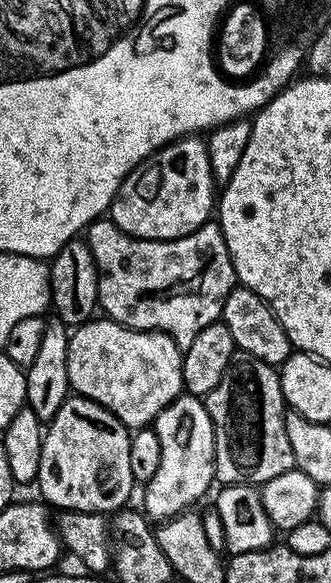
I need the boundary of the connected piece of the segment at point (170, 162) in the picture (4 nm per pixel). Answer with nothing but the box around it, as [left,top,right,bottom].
[110,135,218,240]

